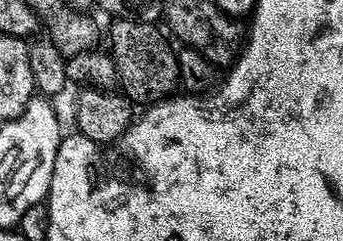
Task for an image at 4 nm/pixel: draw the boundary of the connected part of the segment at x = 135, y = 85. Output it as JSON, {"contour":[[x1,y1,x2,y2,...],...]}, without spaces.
{"contour":[[127,17,115,18,110,27,110,53,116,65,118,85,121,92,133,104,153,105,169,98,180,85,178,56,174,48,168,43,169,38,154,25,146,21,126,19]]}

